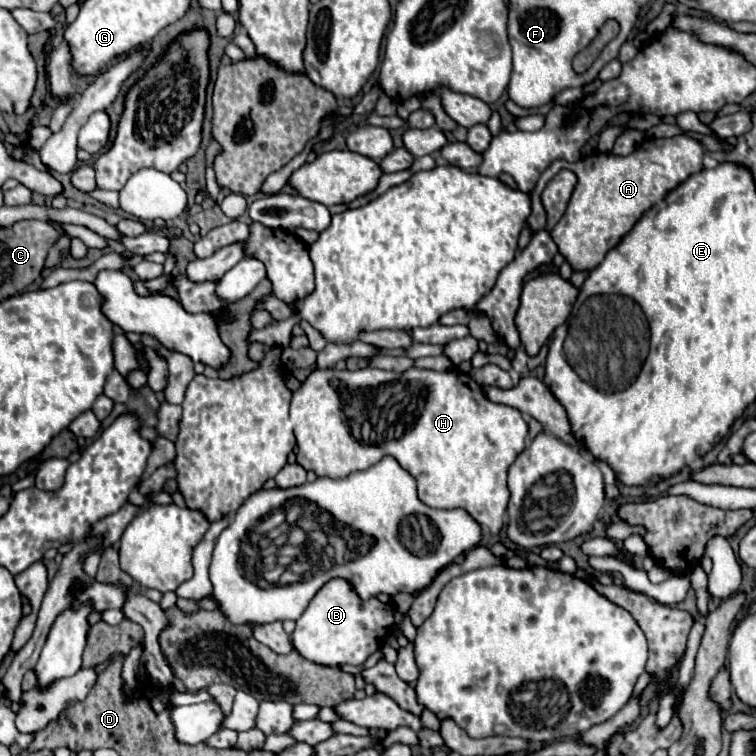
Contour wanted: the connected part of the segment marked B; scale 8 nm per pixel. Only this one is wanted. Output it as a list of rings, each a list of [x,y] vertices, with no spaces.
[[[333,578],[315,594],[303,616],[297,620],[291,642],[295,650],[309,662],[323,666],[363,666],[365,660],[387,640],[393,624],[391,604],[383,604],[377,598],[361,600],[347,580]]]

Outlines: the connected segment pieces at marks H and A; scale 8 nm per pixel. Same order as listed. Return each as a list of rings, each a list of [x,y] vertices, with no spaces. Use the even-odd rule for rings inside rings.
[[[361,368],[355,372],[349,370],[313,370],[309,378],[303,382],[303,386],[293,392],[291,400],[291,412],[289,412],[293,424],[295,424],[295,436],[297,436],[297,464],[303,466],[305,470],[315,472],[317,476],[329,476],[329,478],[345,478],[347,474],[355,470],[367,470],[369,466],[377,464],[383,456],[393,456],[415,480],[417,480],[417,490],[419,490],[419,500],[427,504],[429,508],[465,508],[481,526],[487,526],[493,534],[497,534],[503,528],[503,516],[507,510],[509,502],[509,488],[507,488],[507,470],[515,462],[515,456],[525,448],[527,442],[527,422],[523,420],[521,412],[505,406],[505,404],[495,404],[487,400],[483,388],[465,372],[459,370],[447,370],[447,372],[435,372],[435,370],[421,370],[421,368],[409,368],[401,374],[397,372],[387,372],[379,368]]]
[[[679,134],[673,138],[651,138],[645,140],[639,150],[631,152],[629,156],[615,156],[615,154],[593,154],[585,156],[573,164],[567,160],[555,160],[539,178],[537,186],[533,188],[533,210],[527,224],[537,232],[545,228],[545,210],[541,204],[541,192],[545,184],[559,172],[567,168],[577,174],[577,186],[573,190],[571,202],[563,214],[563,218],[553,228],[551,236],[559,246],[559,252],[567,258],[573,270],[593,270],[605,254],[619,244],[619,240],[635,226],[635,222],[667,192],[677,188],[683,180],[691,174],[703,170],[703,144],[687,134]]]

